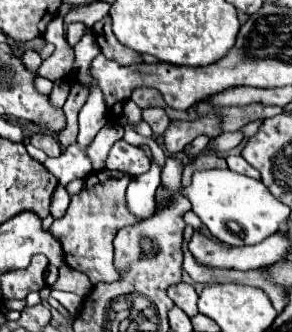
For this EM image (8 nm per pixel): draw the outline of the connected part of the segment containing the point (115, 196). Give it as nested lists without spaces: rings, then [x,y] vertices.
[[[94,171],[86,177],[86,187],[72,197],[66,213],[60,219],[54,219],[50,233],[58,237],[58,241],[64,247],[64,259],[66,263],[88,275],[90,283],[96,285],[100,281],[112,283],[118,279],[118,271],[114,269],[113,239],[120,227],[132,225],[138,221],[132,213],[126,209],[124,191],[130,183],[130,175],[120,171]]]

